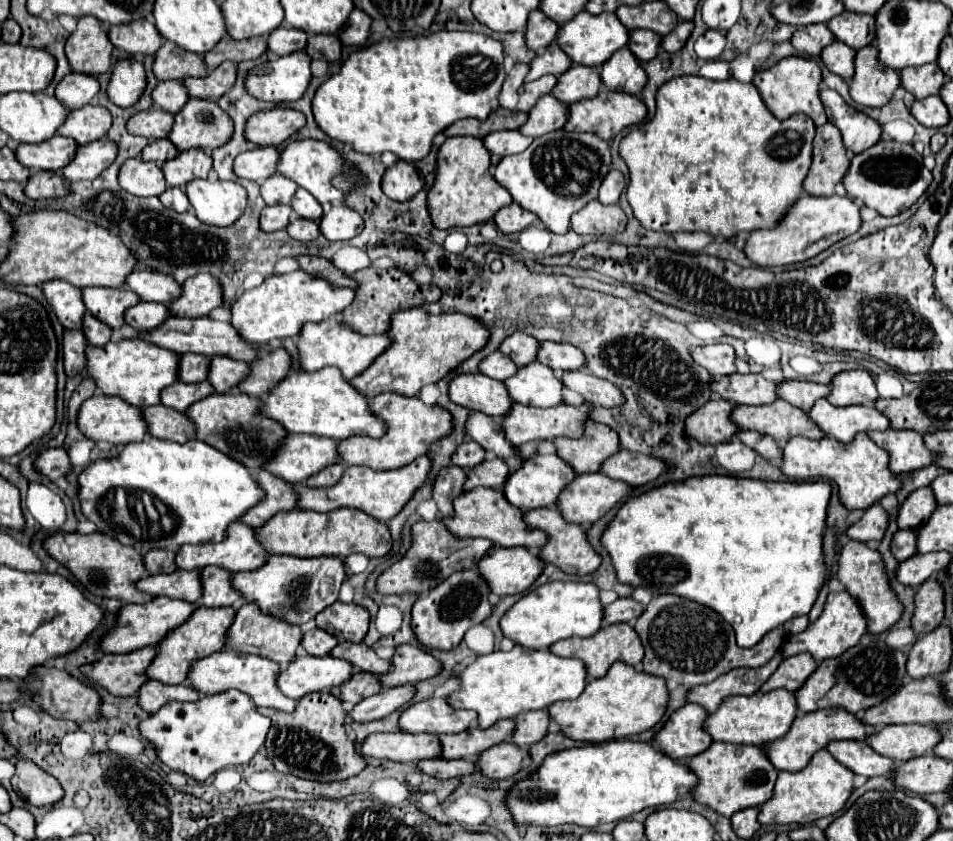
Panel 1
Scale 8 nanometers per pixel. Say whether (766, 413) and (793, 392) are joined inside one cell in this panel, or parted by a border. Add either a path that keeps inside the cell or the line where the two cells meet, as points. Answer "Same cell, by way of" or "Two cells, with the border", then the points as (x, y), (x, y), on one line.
Two cells, with the border (778, 399), (786, 400), (789, 404), (807, 413)

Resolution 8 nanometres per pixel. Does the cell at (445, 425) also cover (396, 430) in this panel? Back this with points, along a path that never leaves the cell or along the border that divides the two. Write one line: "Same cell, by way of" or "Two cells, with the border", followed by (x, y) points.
Same cell, by way of (400, 434)

